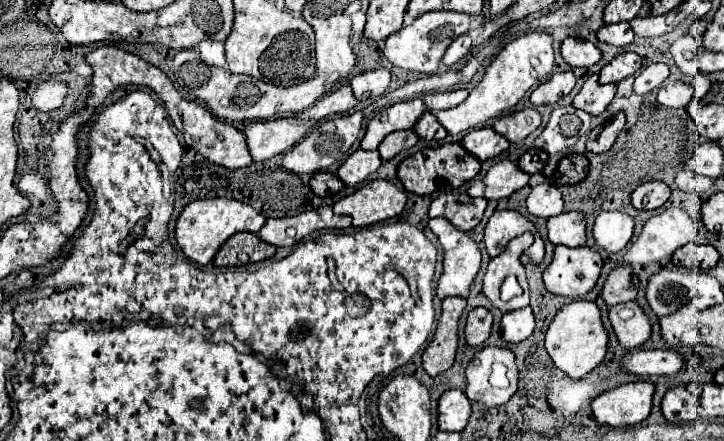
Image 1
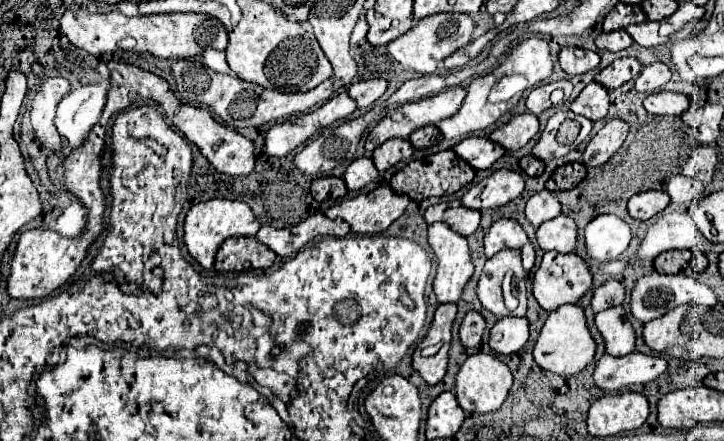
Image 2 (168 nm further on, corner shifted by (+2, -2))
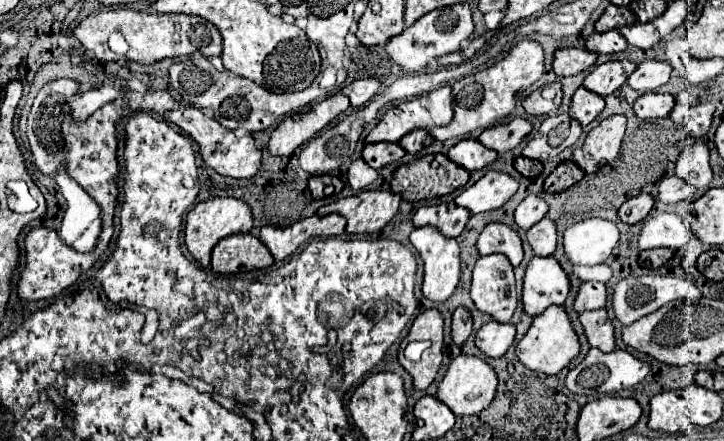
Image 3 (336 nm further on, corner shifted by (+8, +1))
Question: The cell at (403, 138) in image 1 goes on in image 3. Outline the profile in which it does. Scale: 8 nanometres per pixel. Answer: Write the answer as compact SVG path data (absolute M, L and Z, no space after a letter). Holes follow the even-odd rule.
M373 143L373 145L365 145L365 149L363 149L365 163L377 171L389 163L401 161L403 155L405 155L405 151L399 143Z

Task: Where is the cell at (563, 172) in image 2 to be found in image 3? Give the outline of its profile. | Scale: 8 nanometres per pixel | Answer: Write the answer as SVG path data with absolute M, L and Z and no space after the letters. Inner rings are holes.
M563 161L547 179L545 179L545 191L547 193L561 193L569 187L573 187L577 181L581 181L585 175L583 169L579 169L573 161Z

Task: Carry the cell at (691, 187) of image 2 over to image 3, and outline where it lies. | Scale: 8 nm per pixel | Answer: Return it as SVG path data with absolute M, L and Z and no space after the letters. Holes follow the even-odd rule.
M671 175L671 177L665 177L665 179L661 181L657 199L659 199L661 203L679 203L679 201L689 199L689 197L693 195L693 191L695 191L695 189L693 189L687 181L679 179L677 175Z

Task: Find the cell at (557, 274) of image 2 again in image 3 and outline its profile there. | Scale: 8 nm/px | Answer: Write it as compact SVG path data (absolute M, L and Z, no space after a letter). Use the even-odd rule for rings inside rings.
M533 257L525 269L523 311L531 317L549 305L563 305L569 293L569 279L553 257Z

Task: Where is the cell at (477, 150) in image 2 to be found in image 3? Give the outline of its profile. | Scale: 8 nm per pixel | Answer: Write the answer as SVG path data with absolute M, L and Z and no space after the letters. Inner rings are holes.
M465 139L465 141L459 141L455 147L451 147L447 157L467 171L477 171L493 163L497 153L483 147L477 139Z

